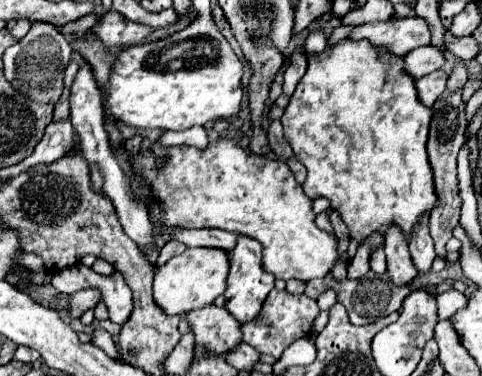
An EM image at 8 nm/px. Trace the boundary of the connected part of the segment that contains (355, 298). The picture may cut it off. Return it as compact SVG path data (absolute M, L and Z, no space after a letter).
M370 271L370 273L366 273L366 277L362 279L362 287L356 287L356 279L334 281L332 275L326 275L324 279L312 279L312 283L306 283L306 295L312 297L312 299L318 299L318 295L324 291L324 283L326 283L330 289L336 291L338 301L346 307L348 317L350 317L350 321L352 321L354 325L368 325L368 323L372 323L372 321L376 321L376 319L380 319L380 317L384 317L384 315L388 315L388 313L392 313L392 311L398 311L398 309L402 307L402 299L412 291L410 285L402 285L402 287L396 285L396 283L388 277L388 273L378 275L378 273Z

